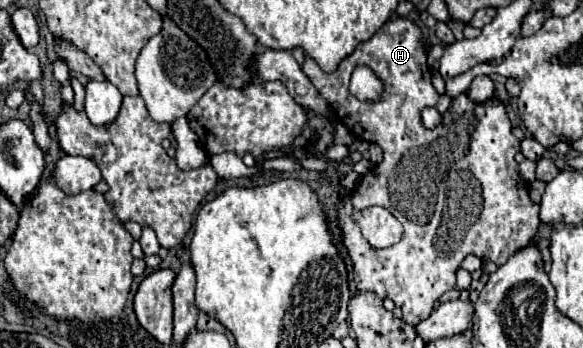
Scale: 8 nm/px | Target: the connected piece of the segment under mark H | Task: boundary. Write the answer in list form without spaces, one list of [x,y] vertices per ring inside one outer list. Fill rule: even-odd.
[[[408,18],[388,20],[370,40],[358,44],[356,50],[350,56],[346,56],[338,70],[332,74],[326,74],[312,58],[306,58],[302,72],[320,92],[320,96],[330,104],[336,116],[344,120],[344,124],[354,136],[374,142],[384,150],[384,160],[374,168],[374,172],[368,172],[360,180],[360,184],[346,198],[346,202],[338,202],[338,228],[342,234],[342,244],[352,260],[356,292],[374,292],[378,298],[392,298],[394,304],[402,308],[402,320],[410,326],[416,326],[418,322],[426,320],[426,316],[430,316],[434,302],[444,292],[456,286],[456,270],[468,254],[488,258],[500,266],[516,250],[524,248],[534,238],[540,226],[540,206],[530,200],[526,182],[520,182],[518,164],[514,160],[516,152],[520,152],[520,140],[510,132],[512,126],[506,116],[504,104],[498,98],[478,104],[470,100],[468,94],[460,94],[454,98],[452,106],[448,108],[448,112],[436,128],[426,130],[422,124],[420,112],[426,106],[436,106],[438,92],[432,86],[432,74],[426,64],[422,32],[414,22],[410,22]],[[358,64],[370,64],[370,68],[384,80],[386,94],[380,102],[360,102],[348,92],[350,74]],[[444,202],[448,226],[440,228],[444,216]],[[376,204],[388,208],[404,226],[402,240],[380,250],[368,246],[366,238],[362,238],[358,224],[352,220],[354,210],[364,210]]]

